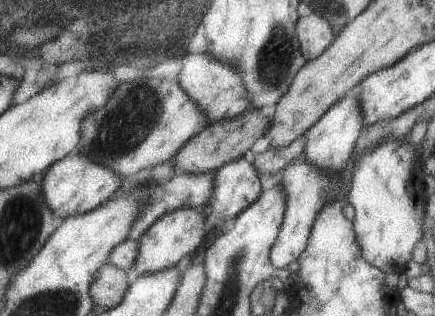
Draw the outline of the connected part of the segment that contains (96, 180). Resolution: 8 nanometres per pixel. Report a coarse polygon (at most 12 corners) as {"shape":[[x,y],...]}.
{"shape":[[78,152],[41,178],[62,222],[91,213],[118,193],[111,168]]}

